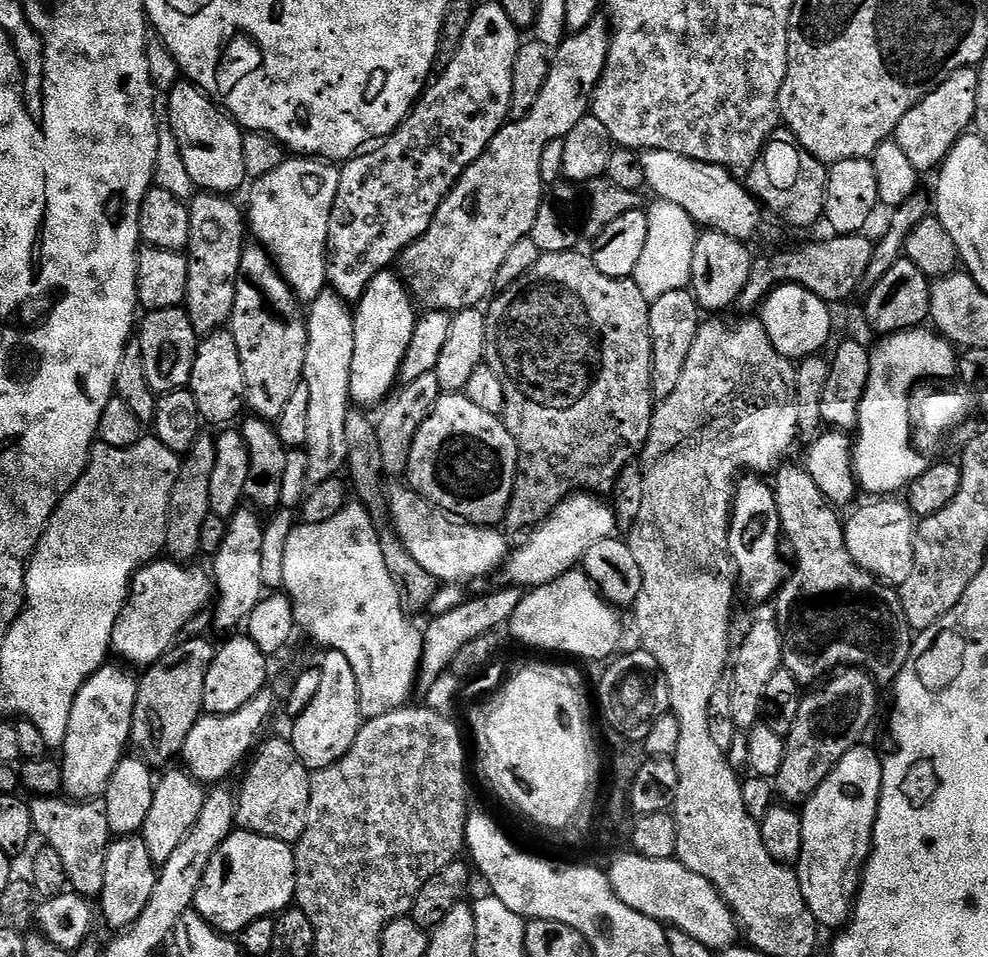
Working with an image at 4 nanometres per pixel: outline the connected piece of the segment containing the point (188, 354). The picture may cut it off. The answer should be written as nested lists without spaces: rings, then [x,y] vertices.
[[[183,307],[154,310],[139,321],[138,339],[142,346],[142,366],[146,366],[146,382],[157,394],[187,389],[194,370],[198,337]]]

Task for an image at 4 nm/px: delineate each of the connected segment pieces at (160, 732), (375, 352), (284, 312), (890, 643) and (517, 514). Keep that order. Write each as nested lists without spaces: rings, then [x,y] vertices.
[[[181,639],[157,664],[139,677],[130,744],[140,759],[153,769],[163,769],[168,766],[163,764],[170,763],[175,756],[177,759],[183,753],[186,737],[204,712],[206,670],[210,670],[216,650],[217,645],[208,640]]]
[[[382,271],[370,281],[366,293],[357,301],[353,315],[355,340],[350,386],[351,401],[357,407],[381,405],[391,395],[397,385],[417,319],[415,303],[408,295],[403,281],[393,271]]]
[[[255,242],[249,243],[242,254],[230,330],[238,346],[238,358],[242,358],[242,374],[246,378],[244,398],[250,412],[252,408],[251,415],[269,422],[280,420],[282,410],[289,404],[294,390],[298,390],[298,386],[304,379],[308,325],[301,301],[296,299],[295,294],[292,293],[292,287],[280,277],[280,271],[277,270],[275,262],[266,249]]]
[[[781,463],[775,469],[776,480],[771,481],[783,539],[796,555],[796,569],[793,572],[791,569],[784,587],[774,600],[777,608],[774,622],[780,627],[782,638],[782,667],[790,670],[790,674],[794,674],[794,678],[802,686],[815,685],[825,675],[823,672],[827,668],[836,670],[841,666],[864,669],[877,685],[895,685],[914,639],[913,630],[904,617],[899,591],[868,572],[863,572],[854,558],[850,558],[850,550],[844,541],[844,520],[836,513],[839,511],[829,504],[822,490],[814,486],[814,478],[810,478],[807,467],[800,465],[799,468],[796,464],[788,463]]]
[[[580,250],[540,255],[538,262],[518,282],[499,294],[491,297],[484,312],[486,322],[486,346],[484,347],[484,363],[498,374],[502,381],[502,394],[506,396],[504,415],[502,417],[510,438],[514,438],[518,450],[516,463],[516,481],[508,508],[504,512],[503,523],[508,524],[512,532],[519,528],[531,529],[548,518],[563,500],[573,494],[608,494],[616,486],[618,474],[627,464],[633,463],[643,453],[644,443],[648,440],[652,414],[654,411],[654,397],[652,395],[652,335],[650,334],[650,301],[638,290],[635,279],[619,280],[610,278],[594,266],[591,255],[580,253]]]

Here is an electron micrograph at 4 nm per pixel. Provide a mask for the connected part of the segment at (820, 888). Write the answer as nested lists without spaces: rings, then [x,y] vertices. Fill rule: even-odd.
[[[865,746],[851,748],[803,805],[802,854],[794,871],[802,886],[802,898],[810,906],[821,929],[839,930],[848,923],[860,877],[872,850],[872,830],[880,801],[881,757]]]

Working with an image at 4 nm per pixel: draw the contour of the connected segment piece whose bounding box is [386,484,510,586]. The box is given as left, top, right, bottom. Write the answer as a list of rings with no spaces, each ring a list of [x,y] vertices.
[[[391,485],[386,494],[386,503],[389,507],[390,524],[393,524],[394,534],[399,538],[405,552],[439,583],[448,586],[468,586],[470,582],[482,580],[495,571],[497,573],[510,554],[510,547],[508,548],[505,538],[498,532],[499,529],[469,524],[467,521],[443,513],[407,485],[394,487]]]

